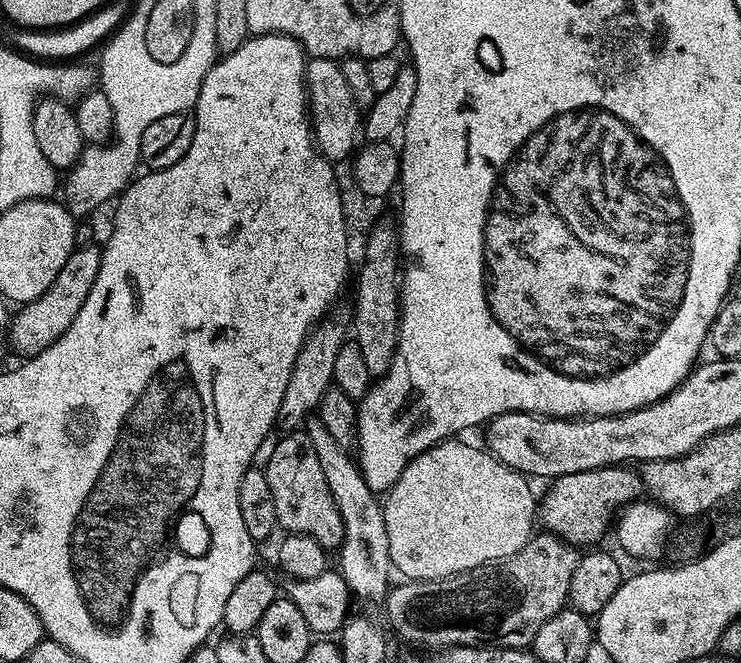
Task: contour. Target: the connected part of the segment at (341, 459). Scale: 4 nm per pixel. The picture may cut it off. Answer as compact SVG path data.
M318 418L307 421L306 431L310 442L314 442L314 450L318 450L318 462L322 466L322 474L326 474L326 486L330 486L330 494L338 506L338 512L342 514L344 541L338 549L338 571L357 597L383 601L390 591L388 579L394 576L394 569L390 558L390 538L386 538L386 518L381 497L372 492L370 486L366 486L359 463L353 457L352 460L348 457L349 449L334 442L330 430L326 430Z

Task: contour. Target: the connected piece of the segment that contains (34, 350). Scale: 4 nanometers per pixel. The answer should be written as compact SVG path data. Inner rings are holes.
M96 246L77 248L66 266L62 266L54 286L50 286L50 290L46 290L42 298L34 298L34 302L23 305L17 311L20 313L11 317L6 340L7 343L12 343L14 351L21 352L21 357L37 356L39 352L46 350L46 346L58 342L58 338L66 334L70 322L74 322L78 310L82 310L82 302L86 302L86 294L90 294L94 278L98 278L100 253L101 249Z

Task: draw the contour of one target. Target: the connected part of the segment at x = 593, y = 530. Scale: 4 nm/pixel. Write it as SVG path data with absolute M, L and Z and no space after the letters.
M632 466L595 468L578 474L557 476L551 481L548 493L538 504L538 520L547 531L553 532L567 544L596 546L604 535L609 535L618 513L624 505L645 495L640 473Z

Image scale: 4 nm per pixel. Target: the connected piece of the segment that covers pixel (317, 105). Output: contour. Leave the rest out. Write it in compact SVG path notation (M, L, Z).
M311 57L304 66L304 82L308 85L312 134L320 155L333 162L347 161L357 151L356 139L359 141L362 136L362 110L354 102L354 94L350 94L350 85L339 63L330 58Z

